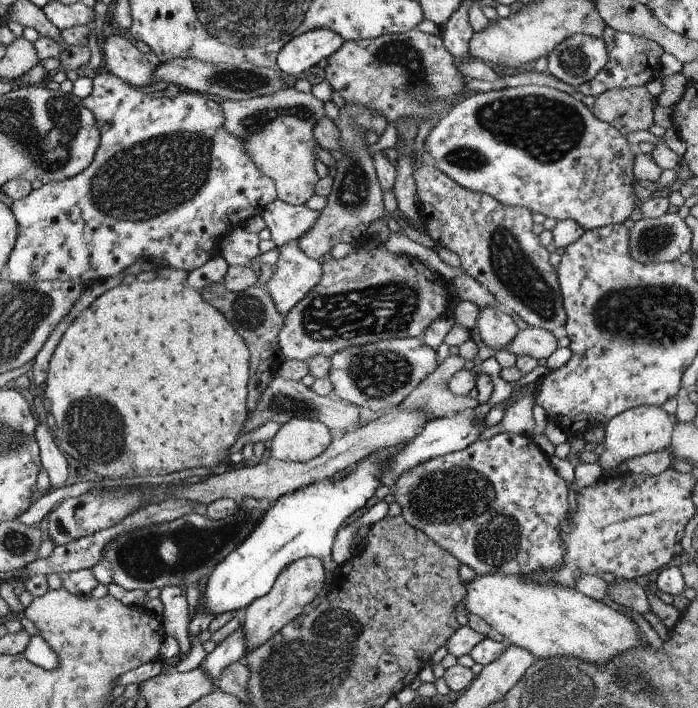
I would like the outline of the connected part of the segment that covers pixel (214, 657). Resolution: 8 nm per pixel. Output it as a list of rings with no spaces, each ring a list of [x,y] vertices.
[[[240,623],[237,630],[233,630],[229,636],[225,637],[211,652],[204,656],[199,668],[217,684],[223,668],[227,668],[235,661],[240,661],[245,652],[245,636],[243,636],[243,628]]]

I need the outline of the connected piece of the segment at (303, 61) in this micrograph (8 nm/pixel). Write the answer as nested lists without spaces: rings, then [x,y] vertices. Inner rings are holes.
[[[315,28],[293,37],[277,52],[275,68],[289,76],[304,74],[315,66],[321,58],[327,58],[337,52],[343,44],[343,38],[327,28]]]

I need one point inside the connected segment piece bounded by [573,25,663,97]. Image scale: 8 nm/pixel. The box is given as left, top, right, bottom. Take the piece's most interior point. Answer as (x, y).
(632, 61)

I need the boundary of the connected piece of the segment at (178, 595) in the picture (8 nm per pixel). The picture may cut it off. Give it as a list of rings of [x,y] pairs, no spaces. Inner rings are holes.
[[[175,586],[163,587],[160,589],[158,599],[162,604],[160,620],[163,631],[167,636],[175,638],[179,647],[178,654],[185,657],[191,648],[186,631],[190,618],[187,614],[185,590]]]

